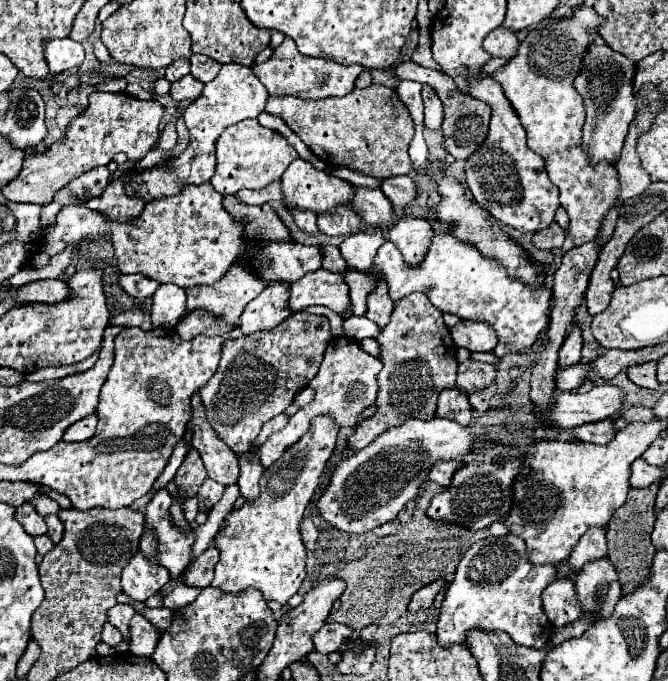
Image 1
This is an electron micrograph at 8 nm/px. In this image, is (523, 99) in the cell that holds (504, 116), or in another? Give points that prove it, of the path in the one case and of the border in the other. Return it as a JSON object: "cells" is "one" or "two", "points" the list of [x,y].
{"cells":"two","points":[[492,75],[492,78],[502,87],[506,98],[510,101],[514,112],[518,115],[527,134],[527,145],[544,159],[545,169],[551,181]]}

